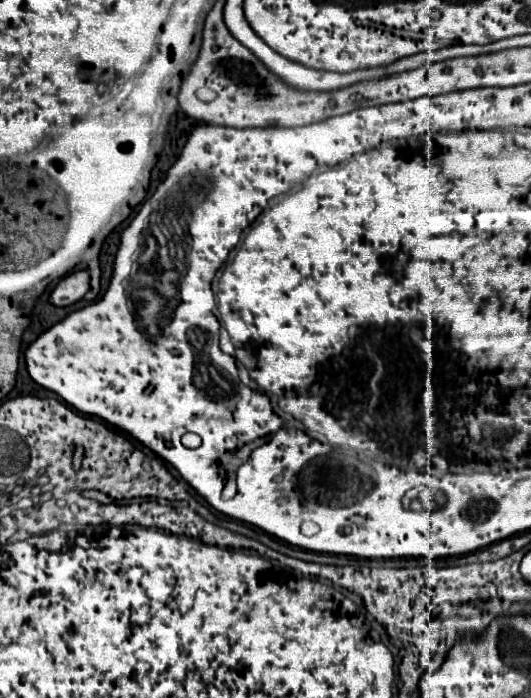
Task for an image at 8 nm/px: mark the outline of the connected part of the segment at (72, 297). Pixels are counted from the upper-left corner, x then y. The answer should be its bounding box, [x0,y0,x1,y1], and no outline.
[51,270,89,306]

